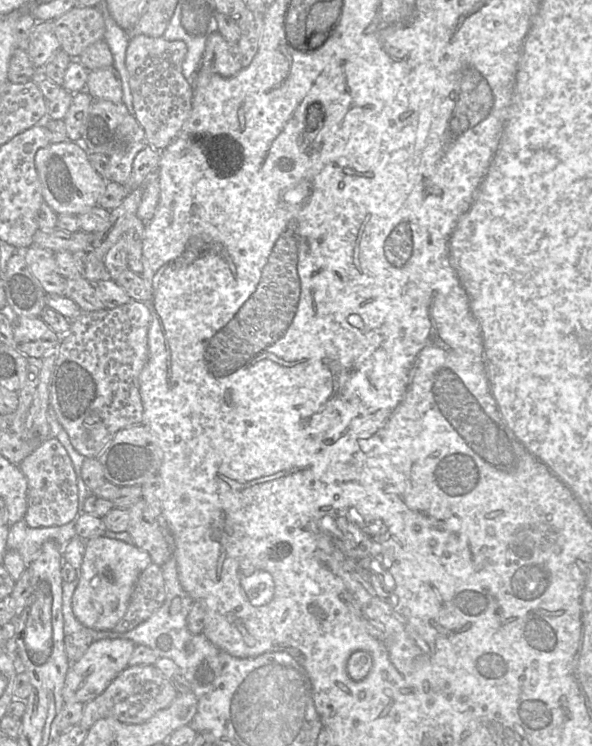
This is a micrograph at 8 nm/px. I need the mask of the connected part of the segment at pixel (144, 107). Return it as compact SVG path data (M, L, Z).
M130 34L125 66L132 94L133 115L144 129L148 144L159 151L174 141L192 110L193 80L185 78L182 72L186 53L187 47L183 41Z

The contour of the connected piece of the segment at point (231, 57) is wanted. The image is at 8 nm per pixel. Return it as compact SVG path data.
M219 32L208 36L202 63L224 78L231 78L243 69L237 44L229 43Z

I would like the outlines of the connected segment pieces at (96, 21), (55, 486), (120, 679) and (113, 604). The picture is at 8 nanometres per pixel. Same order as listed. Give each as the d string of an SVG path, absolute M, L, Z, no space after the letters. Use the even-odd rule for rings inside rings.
M73 7L53 21L60 49L76 60L93 43L104 39L105 23L97 7Z
M55 438L46 440L19 465L27 480L27 511L23 521L32 528L62 526L81 513L77 475L66 449Z
M129 665L102 694L83 704L83 716L79 724L86 730L103 718L113 718L126 724L141 724L166 708L178 695L173 685L154 665Z
M104 536L86 540L77 587L72 596L72 612L86 627L112 631L125 615L139 575L150 564L150 555L134 544Z

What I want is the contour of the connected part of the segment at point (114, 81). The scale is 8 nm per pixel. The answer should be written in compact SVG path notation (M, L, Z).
M114 66L89 71L85 90L93 100L122 102L121 79Z

